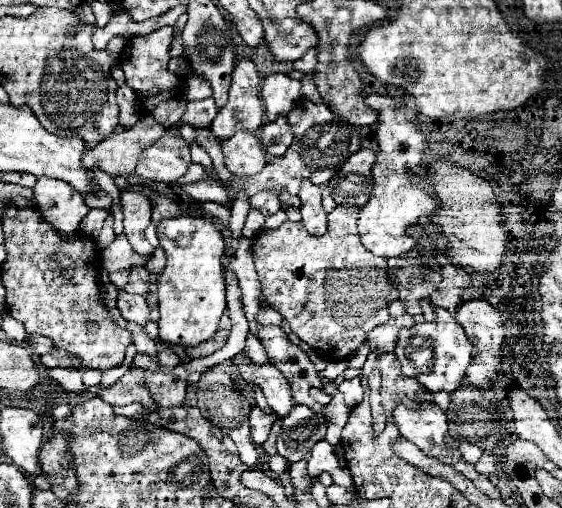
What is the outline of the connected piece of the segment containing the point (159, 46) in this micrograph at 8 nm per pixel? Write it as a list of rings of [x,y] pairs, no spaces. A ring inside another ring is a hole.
[[[162,27],[144,37],[130,37],[120,53],[120,67],[126,75],[126,81],[130,87],[134,87],[134,91],[140,97],[142,109],[146,111],[154,109],[160,101],[178,95],[178,91],[182,89],[182,85],[178,85],[178,77],[168,71],[170,43],[172,43],[172,27]]]

